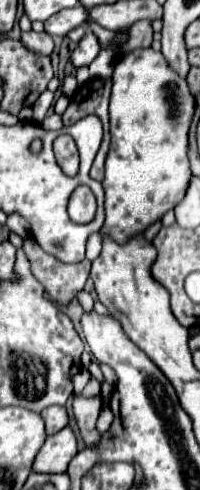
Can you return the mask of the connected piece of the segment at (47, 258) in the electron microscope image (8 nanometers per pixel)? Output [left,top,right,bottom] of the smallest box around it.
[23,239,91,305]

